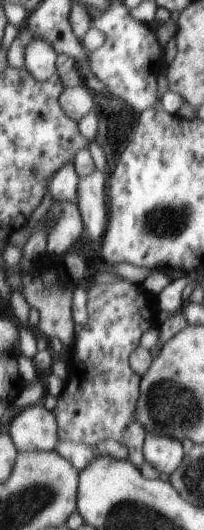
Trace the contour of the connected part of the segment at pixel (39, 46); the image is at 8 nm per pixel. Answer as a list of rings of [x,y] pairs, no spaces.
[[[31,38],[24,52],[24,67],[39,82],[48,81],[56,76],[57,53],[44,40]]]

